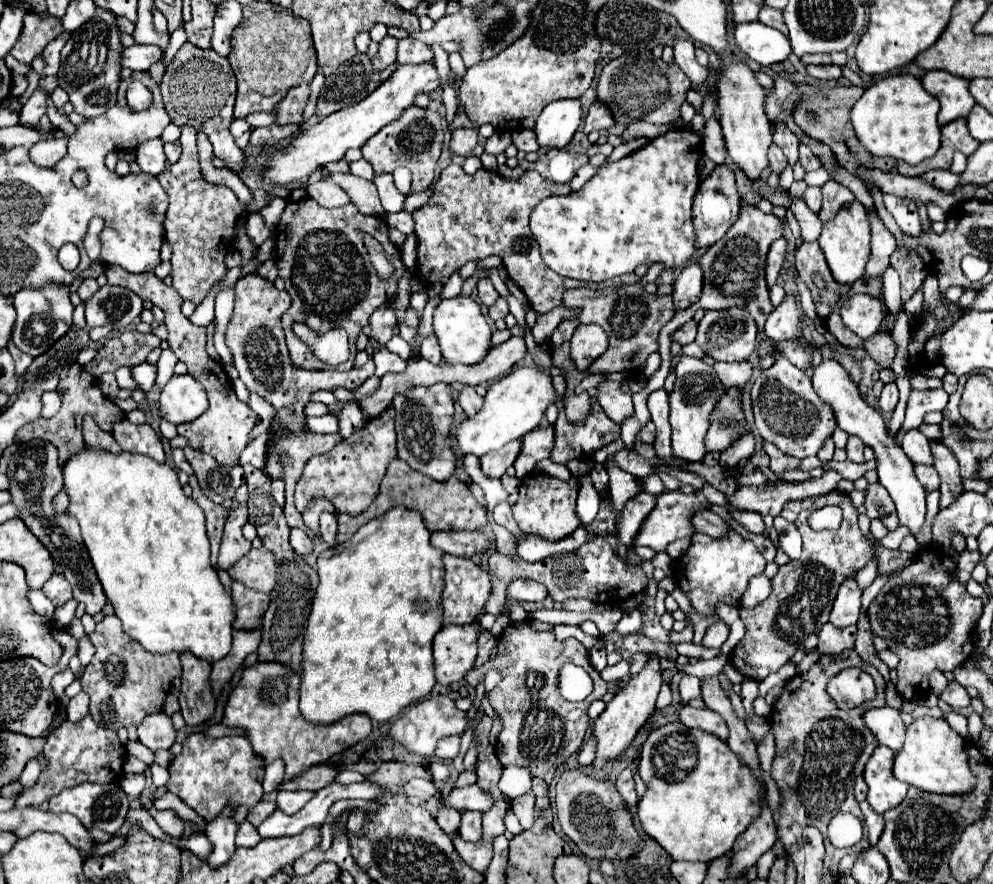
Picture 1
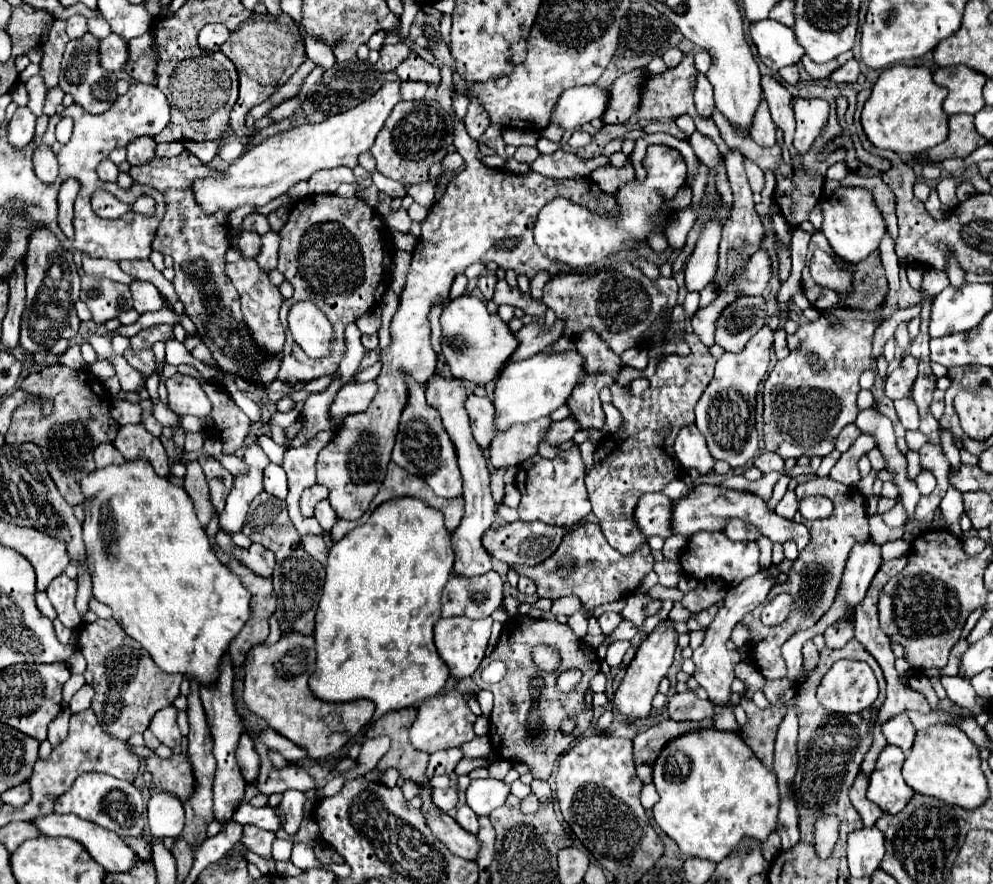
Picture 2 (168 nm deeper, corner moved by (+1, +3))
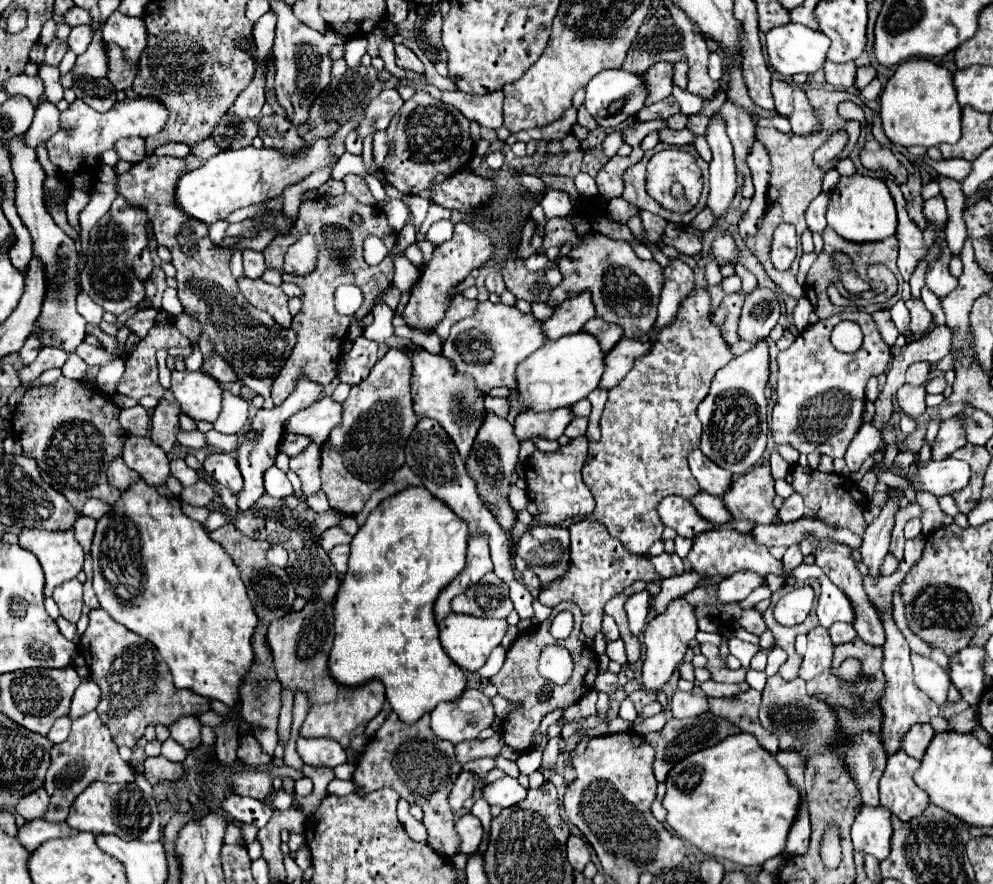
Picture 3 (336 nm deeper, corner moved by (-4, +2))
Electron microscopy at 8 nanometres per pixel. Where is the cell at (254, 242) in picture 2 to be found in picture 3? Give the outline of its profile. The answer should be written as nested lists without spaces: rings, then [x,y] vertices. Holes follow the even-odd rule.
[[[246,248],[246,250],[242,250],[242,256],[244,256],[244,274],[248,278],[260,278],[264,274],[264,270],[266,270],[264,254]]]

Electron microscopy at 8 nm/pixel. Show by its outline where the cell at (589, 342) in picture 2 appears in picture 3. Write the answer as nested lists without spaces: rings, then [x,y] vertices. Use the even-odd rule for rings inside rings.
[[[592,318],[590,322],[584,324],[584,332],[588,334],[594,334],[594,338],[600,342],[604,354],[608,350],[612,350],[612,346],[616,346],[616,342],[622,338],[622,330],[620,326],[614,326],[614,324],[608,324],[600,318]]]

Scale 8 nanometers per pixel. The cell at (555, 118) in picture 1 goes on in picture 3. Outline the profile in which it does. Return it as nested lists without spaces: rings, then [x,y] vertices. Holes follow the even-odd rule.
[[[606,70],[606,72],[596,74],[588,82],[586,94],[584,94],[584,108],[592,114],[592,118],[602,128],[620,128],[620,126],[628,124],[628,120],[634,118],[642,110],[646,96],[648,94],[646,94],[644,82],[642,82],[642,78],[638,74],[630,74],[630,72],[624,72],[624,70]],[[616,102],[622,102],[622,106],[612,112],[612,106]]]

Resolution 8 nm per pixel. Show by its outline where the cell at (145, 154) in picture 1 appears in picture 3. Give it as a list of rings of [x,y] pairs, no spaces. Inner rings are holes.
[[[122,138],[116,142],[116,152],[122,160],[138,164],[146,158],[146,142],[144,138]]]

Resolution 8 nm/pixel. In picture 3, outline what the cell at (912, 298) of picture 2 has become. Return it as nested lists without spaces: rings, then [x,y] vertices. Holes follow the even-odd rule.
[[[908,300],[906,302],[906,308],[910,310],[910,316],[912,316],[912,322],[910,322],[910,328],[912,328],[912,334],[916,334],[918,338],[922,336],[922,332],[928,328],[930,320],[932,320],[932,314],[922,306],[922,300]]]

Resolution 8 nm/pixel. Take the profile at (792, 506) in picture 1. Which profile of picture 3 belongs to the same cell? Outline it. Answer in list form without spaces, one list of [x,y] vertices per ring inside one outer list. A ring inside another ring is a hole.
[[[794,492],[790,498],[784,500],[784,506],[780,508],[780,520],[782,522],[794,522],[802,516],[804,516],[804,502],[802,502],[800,494]]]

